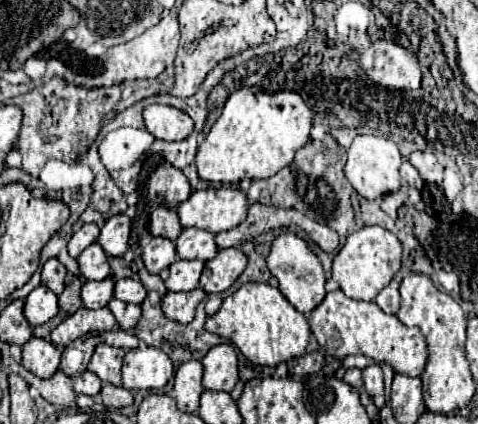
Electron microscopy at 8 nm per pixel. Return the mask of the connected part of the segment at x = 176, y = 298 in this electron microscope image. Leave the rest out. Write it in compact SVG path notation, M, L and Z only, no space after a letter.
M194 289L188 293L166 293L166 297L162 299L162 311L166 313L166 317L170 317L170 321L186 325L194 319L194 311L204 297L206 293L202 289Z

